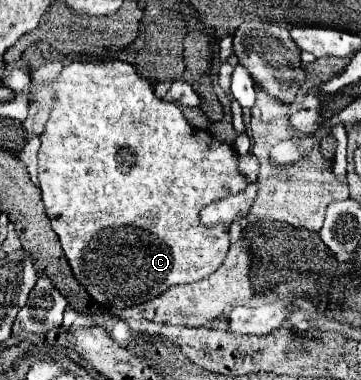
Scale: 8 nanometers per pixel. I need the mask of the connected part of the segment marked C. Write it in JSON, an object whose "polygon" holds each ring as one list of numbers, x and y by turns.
{"polygon":[[73,61,61,69,61,73,47,83,53,89,55,95,55,105,51,109,49,121,45,123,45,131,41,135,41,149,37,153,39,159,39,187,43,193,43,203,45,203,45,213,51,219,53,231,59,235,61,247,69,259,69,265,75,273,75,279,89,291,89,295,101,303,101,305,115,305,115,307,127,307,133,303,149,301,157,295,161,295,167,287,179,285,179,283,195,283,201,281,209,275,213,275,225,261,227,251,229,251,229,225,219,223,213,227,205,227,199,221,199,211,213,203,219,201,227,195,237,195,247,187,247,179,239,173,239,155,237,151,227,145,217,141,213,135,209,135,203,129,195,129,189,125,189,121,183,117,181,109,165,99,159,99,153,91,153,85,139,77,135,67,127,61]]}

